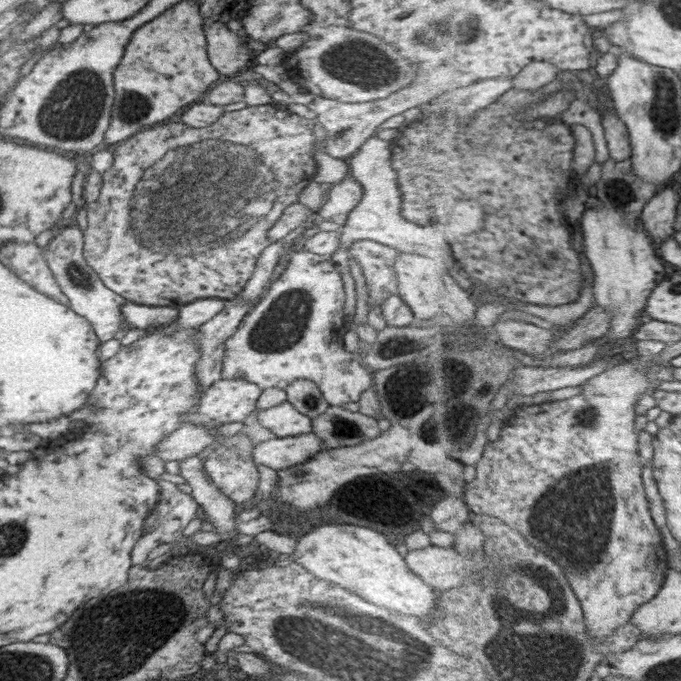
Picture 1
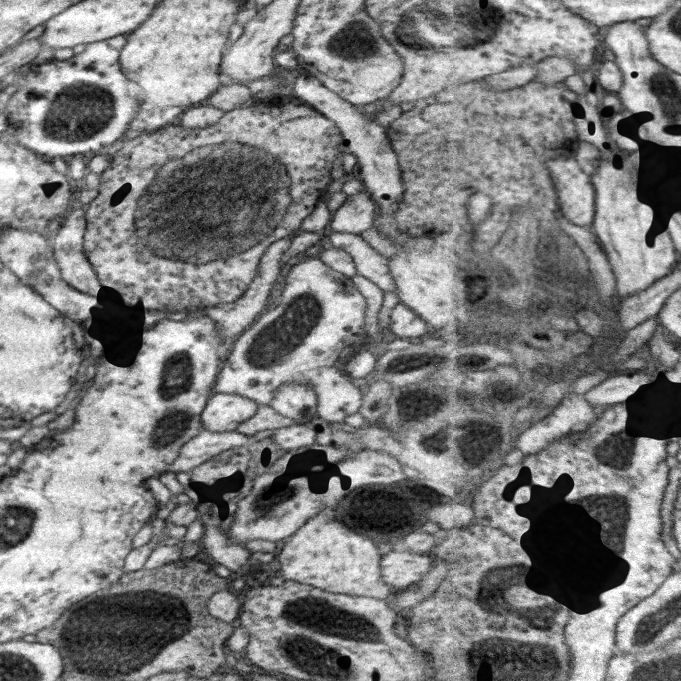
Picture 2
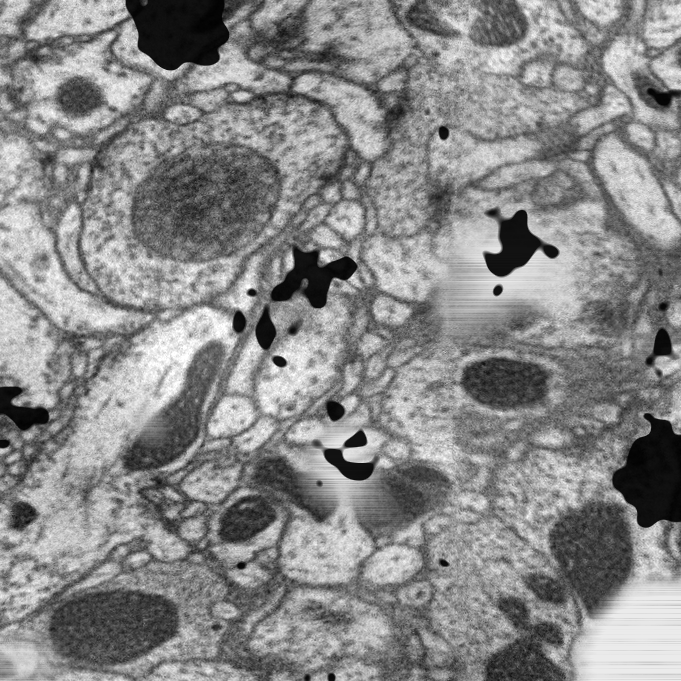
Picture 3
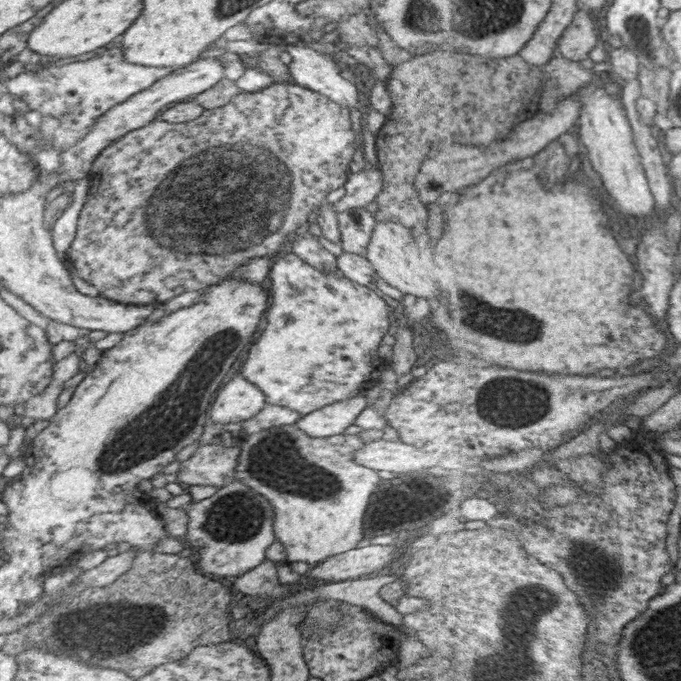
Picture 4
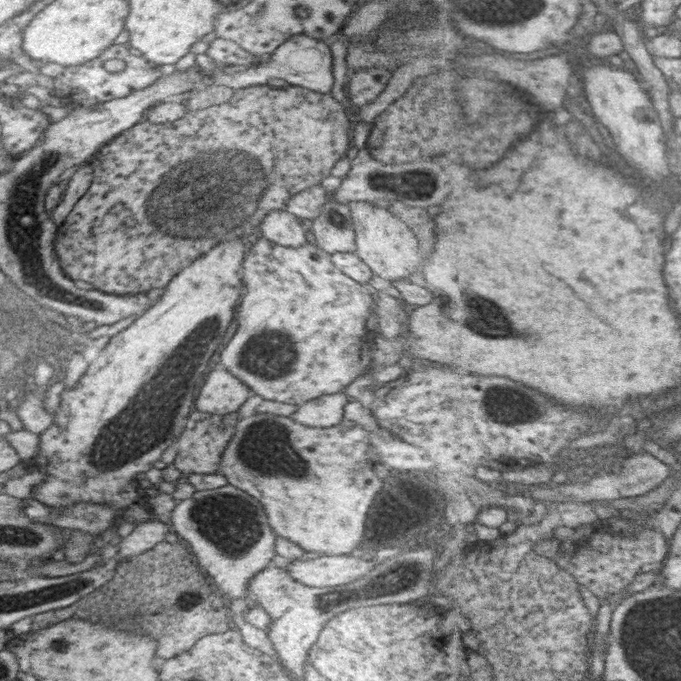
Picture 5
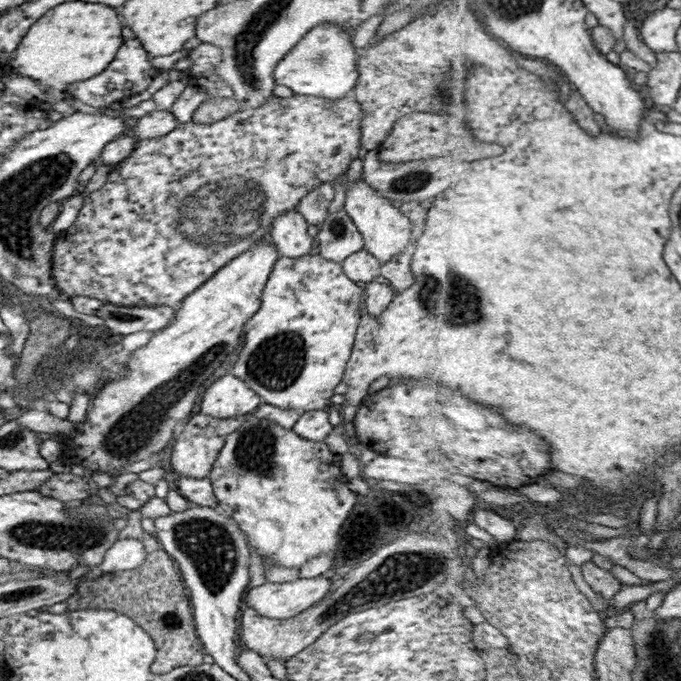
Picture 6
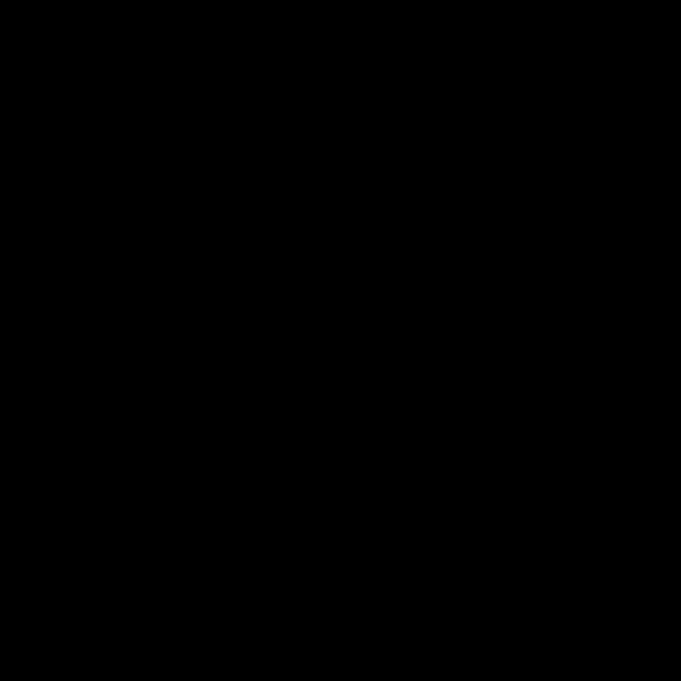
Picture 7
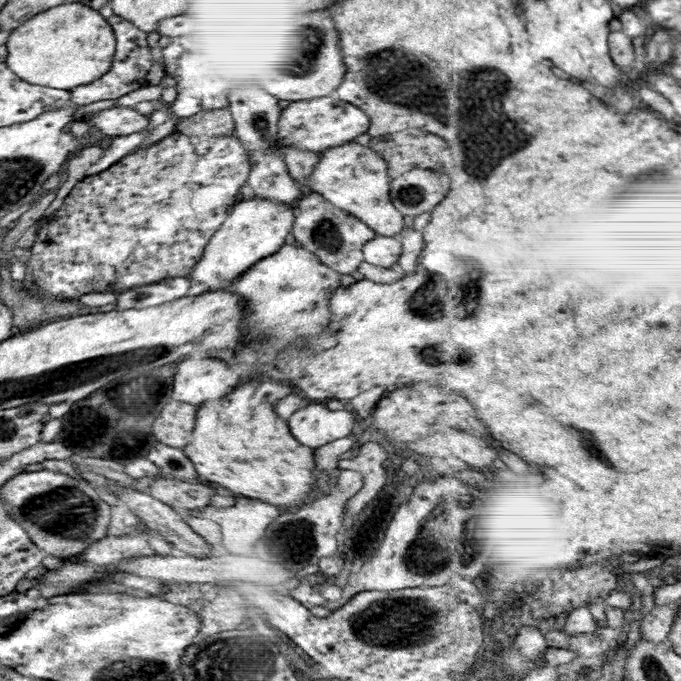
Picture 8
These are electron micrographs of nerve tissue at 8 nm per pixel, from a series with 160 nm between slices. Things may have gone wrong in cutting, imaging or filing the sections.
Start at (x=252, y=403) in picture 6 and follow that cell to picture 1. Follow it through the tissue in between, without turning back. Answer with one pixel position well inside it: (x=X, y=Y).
(x=227, y=402)

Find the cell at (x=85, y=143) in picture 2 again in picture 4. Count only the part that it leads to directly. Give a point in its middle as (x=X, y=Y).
(x=77, y=94)

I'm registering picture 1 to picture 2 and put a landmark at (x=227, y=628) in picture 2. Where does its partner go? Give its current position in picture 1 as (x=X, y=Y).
(x=226, y=617)

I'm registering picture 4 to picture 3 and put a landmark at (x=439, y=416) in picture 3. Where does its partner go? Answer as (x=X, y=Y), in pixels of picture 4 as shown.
(x=454, y=434)

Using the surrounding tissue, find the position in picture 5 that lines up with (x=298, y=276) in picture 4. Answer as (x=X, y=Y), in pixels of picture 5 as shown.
(x=278, y=268)

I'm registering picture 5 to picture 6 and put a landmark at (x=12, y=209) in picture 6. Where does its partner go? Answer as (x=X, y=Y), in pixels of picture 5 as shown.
(x=11, y=197)

